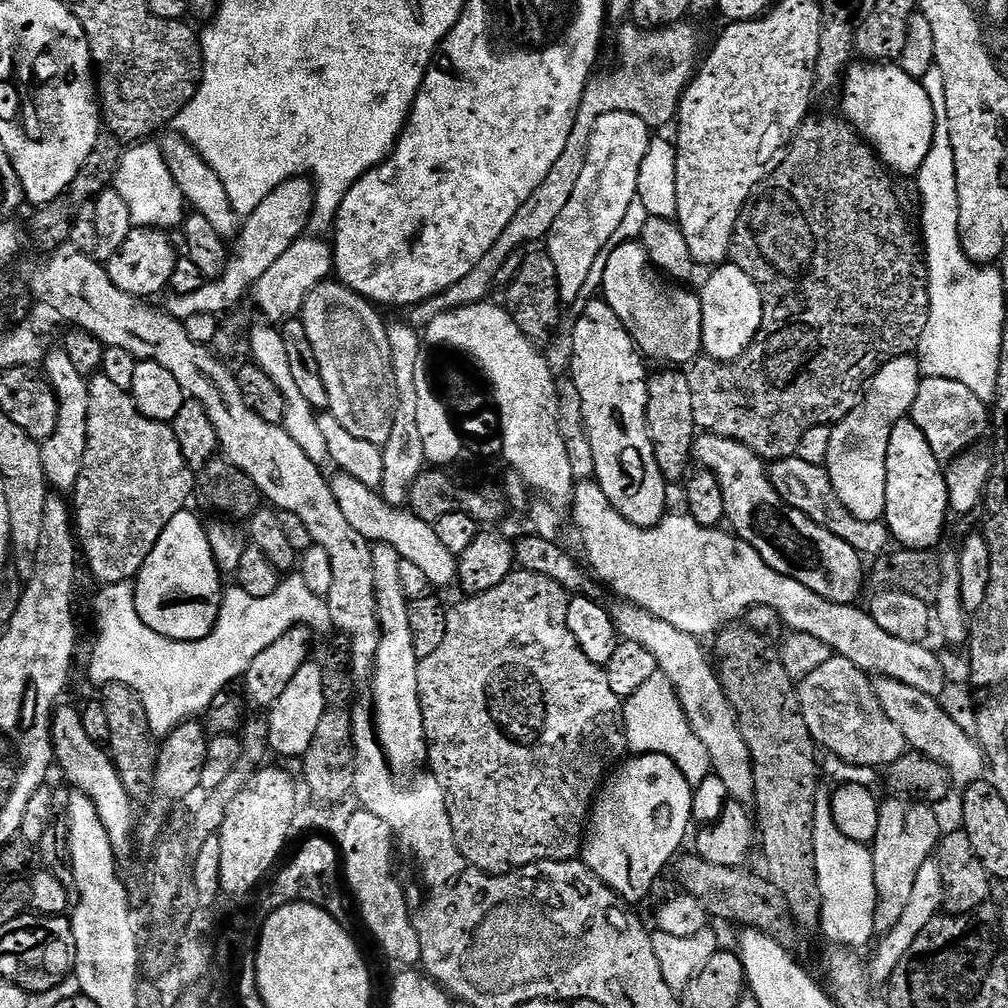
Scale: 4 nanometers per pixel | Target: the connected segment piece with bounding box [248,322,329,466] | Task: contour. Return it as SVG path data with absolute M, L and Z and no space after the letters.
M263 322L264 324L256 324L252 328L252 337L249 338L248 344L252 347L252 356L256 359L256 364L272 379L274 387L280 391L280 396L284 399L284 419L282 425L289 432L290 438L294 438L294 442L305 451L314 463L323 465L329 459L328 446L322 431L319 429L317 420L318 412L310 406L310 402L306 402L306 398L302 398L298 385L294 382L294 373L290 370L290 357L286 352L286 342L284 341L284 333L275 323Z

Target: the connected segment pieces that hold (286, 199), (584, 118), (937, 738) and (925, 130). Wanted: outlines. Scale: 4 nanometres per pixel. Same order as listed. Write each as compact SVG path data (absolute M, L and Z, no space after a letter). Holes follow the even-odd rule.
M294 176L291 180L282 182L262 201L262 206L254 210L243 221L238 237L231 249L228 265L222 275L209 279L198 290L193 292L178 292L169 295L166 311L175 320L185 321L198 314L210 314L219 317L220 312L228 312L240 304L244 295L248 296L255 284L290 250L295 240L305 235L310 221L314 215L317 204L317 196L311 179L304 176ZM305 227L305 228L304 228Z
M624 22L619 25L619 28L621 27L620 65L613 72L602 73L601 71L599 75L588 81L580 109L576 112L576 126L581 137L588 137L594 130L594 122L598 122L602 114L614 114L615 112L638 114L638 118L642 118L649 126L657 126L656 124L664 124L667 120L677 119L680 99L683 98L685 88L688 87L697 71L698 57L701 55L696 28L688 23L666 24L663 28L650 28L635 22Z
M881 675L874 684L876 697L882 702L886 714L902 730L909 745L915 751L926 754L931 760L937 760L948 768L957 785L967 786L979 780L986 772L986 753L980 747L977 737L971 731L962 729L943 708L937 697L916 690L906 682L900 682L890 676Z
M856 62L844 74L843 96L843 119L859 131L865 141L878 153L881 161L889 169L897 168L900 172L916 174L931 150L936 124L934 106L923 83L915 80L910 73L892 62Z

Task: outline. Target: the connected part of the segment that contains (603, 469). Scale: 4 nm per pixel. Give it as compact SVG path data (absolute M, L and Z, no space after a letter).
M603 298L589 301L579 319L572 325L572 372L570 379L576 383L582 394L584 425L594 450L596 466L595 483L610 498L610 502L621 514L637 524L639 528L654 528L664 519L668 508L669 485L656 461L656 446L648 432L648 382L649 365L639 348L632 341L632 335L622 326L618 314Z

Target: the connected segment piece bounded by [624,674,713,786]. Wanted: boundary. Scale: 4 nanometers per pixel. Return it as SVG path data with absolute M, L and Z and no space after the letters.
M663 674L650 678L642 690L627 697L624 704L624 726L628 733L628 747L633 753L657 752L669 756L680 767L689 784L700 784L713 771L706 746L695 736L675 686Z

